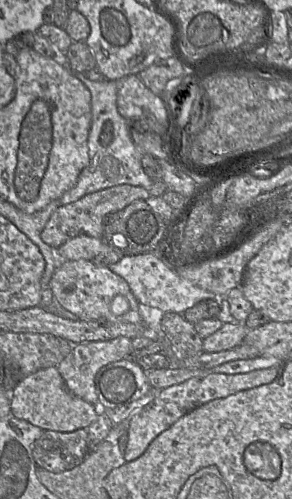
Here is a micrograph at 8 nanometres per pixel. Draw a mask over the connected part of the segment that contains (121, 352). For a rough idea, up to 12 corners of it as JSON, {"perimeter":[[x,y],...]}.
{"perimeter":[[132,339],[83,342],[57,365],[74,395],[99,404],[97,372],[130,357]]}

